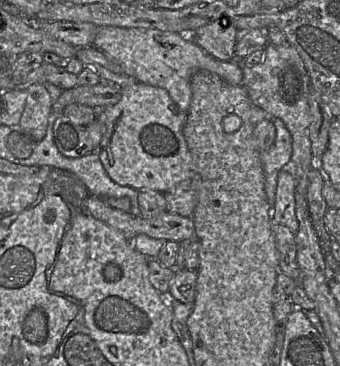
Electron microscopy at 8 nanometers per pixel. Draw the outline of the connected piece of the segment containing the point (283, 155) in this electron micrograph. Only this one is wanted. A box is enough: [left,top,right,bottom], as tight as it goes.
[260,119,292,207]

